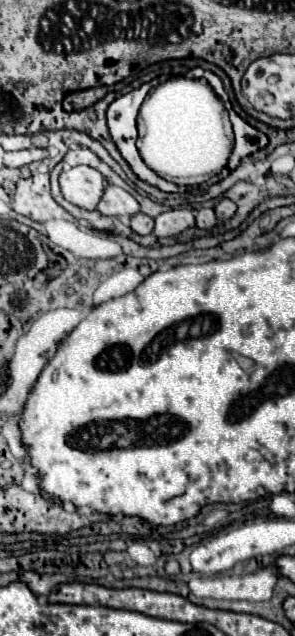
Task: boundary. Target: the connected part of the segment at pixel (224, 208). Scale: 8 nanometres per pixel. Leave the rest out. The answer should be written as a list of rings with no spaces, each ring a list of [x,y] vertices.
[[[223,198],[217,206],[215,206],[215,212],[217,212],[217,218],[219,220],[231,220],[233,216],[235,216],[235,210],[237,210],[237,206],[235,206],[235,202],[231,202],[229,198]]]

